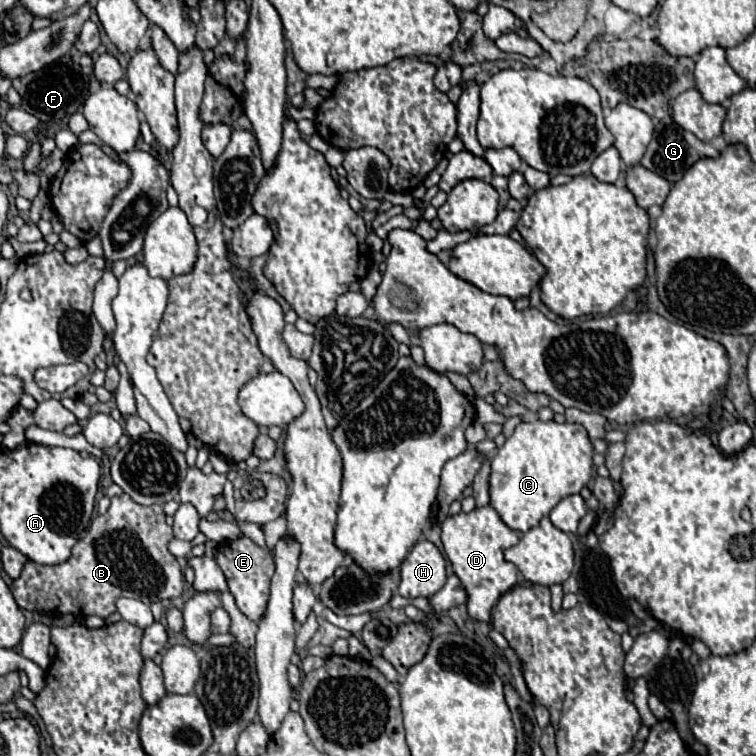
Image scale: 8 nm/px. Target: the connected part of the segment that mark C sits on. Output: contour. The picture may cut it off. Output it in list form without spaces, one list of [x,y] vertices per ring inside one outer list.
[[[537,420],[535,424],[521,422],[491,458],[489,504],[511,530],[523,534],[535,528],[561,498],[579,494],[581,488],[587,486],[593,468],[591,456],[591,440],[579,424],[557,424],[555,420]]]

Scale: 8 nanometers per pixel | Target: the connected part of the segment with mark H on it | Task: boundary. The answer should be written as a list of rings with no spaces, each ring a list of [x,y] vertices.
[[[419,540],[401,564],[397,592],[403,598],[429,598],[445,584],[445,558],[429,540]]]

